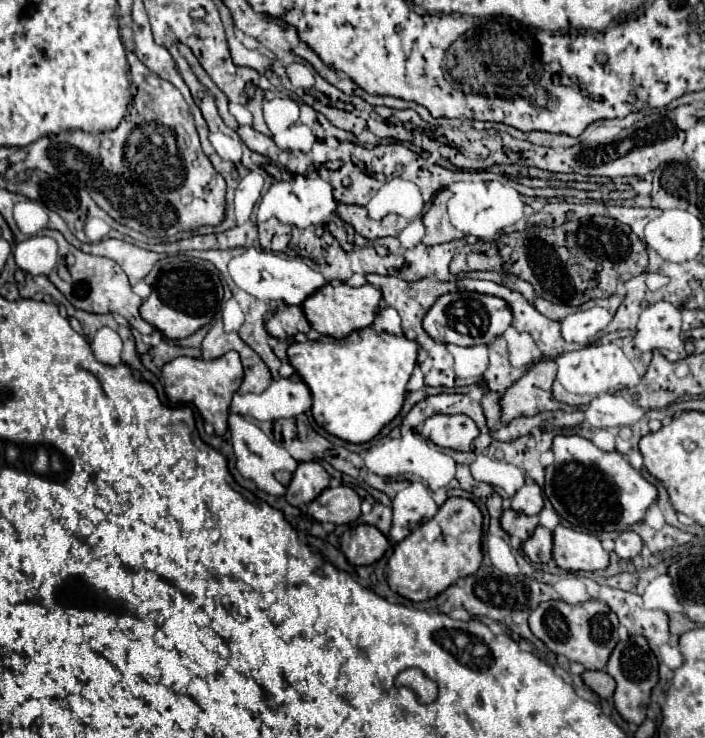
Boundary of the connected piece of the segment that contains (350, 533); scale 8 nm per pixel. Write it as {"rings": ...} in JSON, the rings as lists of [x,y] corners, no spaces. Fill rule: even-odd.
{"rings":[[[362,523],[342,533],[340,549],[352,565],[372,565],[388,549],[388,539],[374,525]]]}

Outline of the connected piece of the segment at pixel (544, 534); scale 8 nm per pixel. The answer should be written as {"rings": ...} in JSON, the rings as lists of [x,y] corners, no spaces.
{"rings":[[[538,525],[534,533],[522,543],[522,549],[532,563],[546,563],[552,557],[552,531]]]}

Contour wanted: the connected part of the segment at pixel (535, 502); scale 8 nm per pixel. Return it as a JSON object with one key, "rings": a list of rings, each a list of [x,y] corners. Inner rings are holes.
{"rings":[[[526,483],[522,489],[518,489],[518,493],[512,497],[512,509],[518,513],[526,513],[526,515],[538,515],[542,509],[544,501],[542,501],[542,491],[536,483]]]}

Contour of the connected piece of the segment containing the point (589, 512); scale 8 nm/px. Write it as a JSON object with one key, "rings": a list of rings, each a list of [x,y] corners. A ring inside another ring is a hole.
{"rings":[[[556,435],[552,451],[556,461],[546,467],[544,493],[558,515],[574,527],[590,533],[626,531],[630,525],[642,521],[646,509],[656,501],[656,487],[618,451],[602,451],[580,435]]]}

